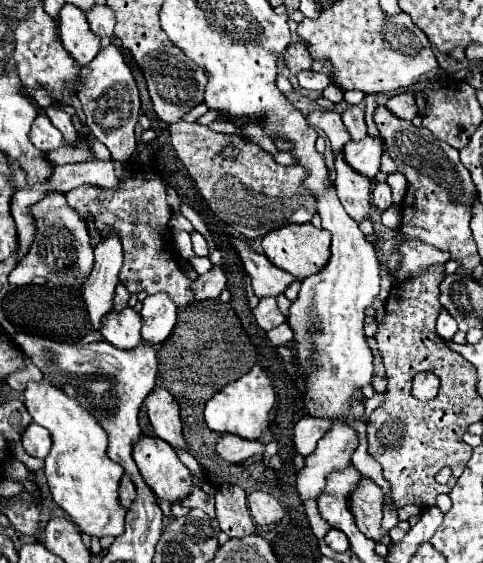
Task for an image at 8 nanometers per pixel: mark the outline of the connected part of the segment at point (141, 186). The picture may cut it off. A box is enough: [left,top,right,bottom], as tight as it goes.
[67,166,193,306]

